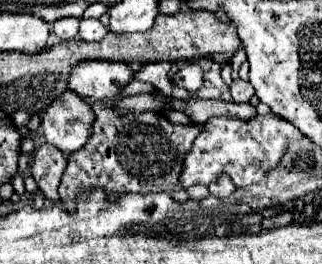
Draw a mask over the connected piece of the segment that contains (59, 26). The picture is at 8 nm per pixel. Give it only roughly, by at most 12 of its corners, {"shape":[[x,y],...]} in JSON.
{"shape":[[61,18],[53,24],[53,34],[73,40],[79,18]]}

